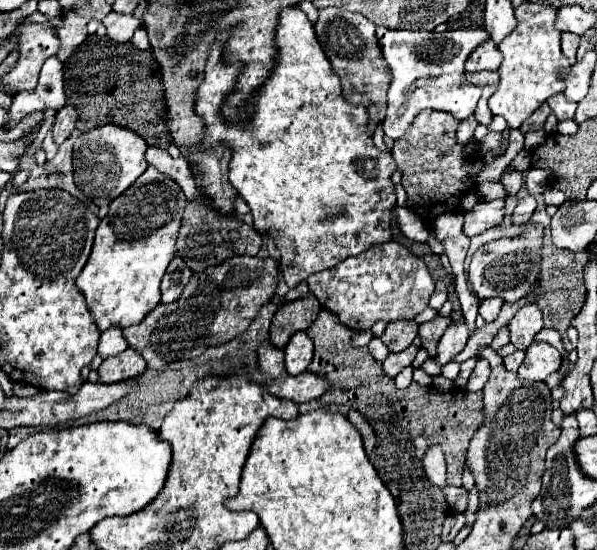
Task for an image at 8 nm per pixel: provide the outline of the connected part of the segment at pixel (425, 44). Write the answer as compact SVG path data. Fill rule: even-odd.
M379 26L377 38L393 74L387 92L385 118L385 128L391 128L393 140L401 138L409 130L415 116L425 108L451 112L459 120L465 120L475 112L475 106L481 98L481 88L465 80L465 60L471 56L471 50L489 40L485 28L445 30L443 34L439 34L425 30L389 30L385 26Z

